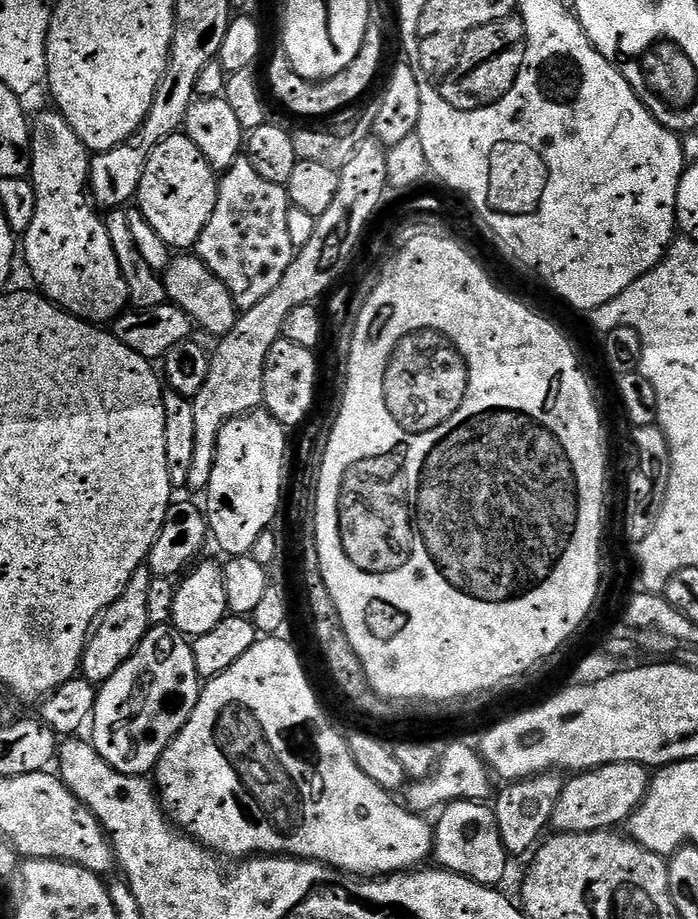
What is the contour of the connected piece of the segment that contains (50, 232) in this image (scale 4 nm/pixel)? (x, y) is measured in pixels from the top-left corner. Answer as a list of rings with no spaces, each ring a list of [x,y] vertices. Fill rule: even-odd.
[[[59,111],[44,112],[40,117],[35,117],[34,127],[32,128],[32,170],[30,179],[34,186],[34,195],[38,197],[38,206],[34,210],[34,222],[30,222],[30,230],[26,230],[22,234],[22,260],[28,263],[28,272],[32,275],[32,280],[40,295],[47,300],[52,301],[58,308],[63,308],[65,312],[69,312],[72,316],[77,316],[79,320],[86,320],[89,324],[104,326],[115,321],[116,317],[121,315],[129,307],[128,287],[126,286],[126,278],[122,274],[122,270],[118,266],[118,254],[114,254],[114,246],[110,246],[110,234],[108,233],[108,225],[105,217],[94,207],[93,201],[90,199],[88,191],[88,166],[90,163],[90,153],[87,146],[78,138],[78,134],[74,134],[74,130],[66,122],[66,118],[61,116]]]

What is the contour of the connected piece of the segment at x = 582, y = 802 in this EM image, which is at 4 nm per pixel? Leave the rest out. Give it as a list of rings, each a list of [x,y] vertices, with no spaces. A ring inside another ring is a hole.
[[[618,762],[607,764],[601,768],[594,768],[590,772],[582,772],[571,777],[572,780],[563,785],[560,790],[560,797],[556,803],[556,809],[552,815],[551,827],[560,834],[571,834],[574,832],[602,832],[615,829],[623,825],[636,813],[636,807],[644,800],[648,793],[650,783],[650,772],[643,764],[634,762]]]

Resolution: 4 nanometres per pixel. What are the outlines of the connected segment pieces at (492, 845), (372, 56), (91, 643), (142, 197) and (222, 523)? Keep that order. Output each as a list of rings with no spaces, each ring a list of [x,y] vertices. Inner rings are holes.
[[[455,800],[453,804],[445,804],[439,816],[440,821],[435,821],[434,824],[434,860],[440,863],[437,865],[443,871],[465,876],[479,884],[499,885],[499,880],[508,872],[510,853],[502,846],[502,834],[498,830],[495,807],[491,803],[478,800]]]
[[[376,22],[369,23],[366,30],[366,38],[362,42],[362,50],[358,50],[358,54],[354,58],[354,62],[350,62],[350,66],[346,66],[346,70],[342,70],[338,74],[334,74],[328,80],[307,80],[302,78],[292,69],[292,63],[289,62],[287,54],[283,50],[277,51],[277,56],[268,64],[268,80],[266,76],[266,84],[272,87],[272,92],[276,95],[276,100],[280,104],[285,104],[290,111],[296,116],[328,116],[331,112],[340,112],[343,108],[348,108],[372,83],[376,80],[376,75],[380,72],[380,63],[384,60],[384,32],[376,25]]]
[[[146,566],[134,570],[123,594],[105,612],[100,613],[80,659],[79,675],[83,679],[101,686],[134,654],[135,648],[150,629],[146,618],[146,601],[152,578],[153,574]]]
[[[177,134],[166,138],[166,142],[158,142],[150,154],[150,162],[146,162],[146,170],[142,174],[142,182],[138,193],[138,210],[154,226],[154,234],[162,238],[172,250],[195,249],[202,230],[206,230],[206,222],[210,222],[210,214],[214,214],[216,205],[217,173],[213,172],[210,162],[194,146],[194,142],[187,134]]]
[[[253,410],[244,416],[235,416],[224,424],[218,434],[218,446],[214,458],[214,474],[210,474],[210,486],[206,493],[206,515],[211,539],[225,552],[225,557],[247,556],[262,530],[273,527],[277,522],[276,511],[280,508],[280,491],[286,488],[284,459],[290,456],[289,433],[266,410]]]

